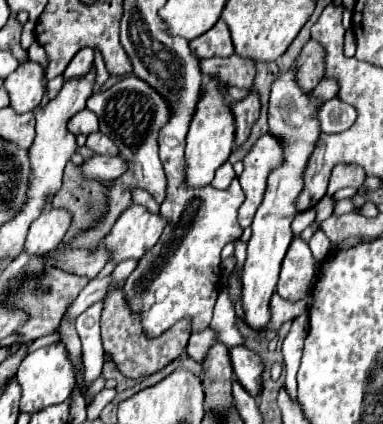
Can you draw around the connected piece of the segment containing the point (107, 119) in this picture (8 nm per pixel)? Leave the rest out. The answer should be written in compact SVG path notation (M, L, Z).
M127 76L127 78L119 80L115 86L111 86L109 90L95 92L87 100L87 108L97 114L99 130L103 134L111 136L111 140L119 148L119 156L127 162L127 172L121 178L111 180L111 184L107 186L107 212L99 220L99 224L79 232L69 244L65 244L67 248L75 248L75 250L83 248L83 250L93 252L93 250L97 250L97 246L105 238L105 234L111 230L115 220L121 216L121 212L133 204L131 194L135 188L147 190L159 204L165 200L167 180L165 180L165 172L163 172L163 166L159 160L157 136L159 136L163 124L167 124L167 120L171 118L171 106L145 80L137 80L137 76Z

